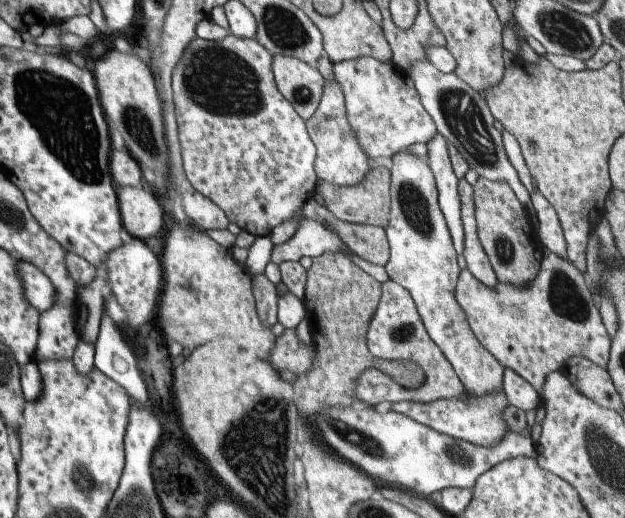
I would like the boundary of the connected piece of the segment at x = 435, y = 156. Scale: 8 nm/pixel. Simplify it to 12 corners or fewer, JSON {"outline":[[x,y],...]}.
{"outline":[[442,135],[425,143],[436,200],[457,255],[463,251],[457,178]]}

